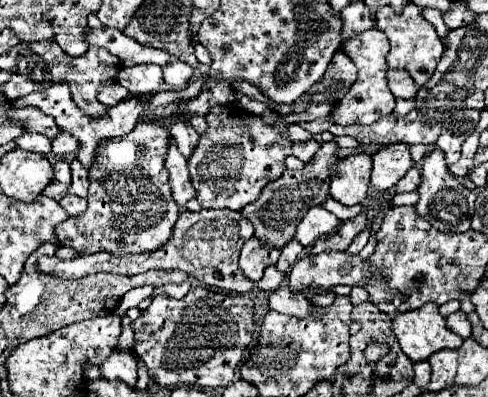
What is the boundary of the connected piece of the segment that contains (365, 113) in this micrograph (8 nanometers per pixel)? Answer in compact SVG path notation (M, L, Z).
M377 27L369 29L369 31L361 31L361 35L355 35L353 39L347 39L341 49L351 57L351 61L357 65L359 69L359 77L353 83L353 87L345 93L345 97L333 107L333 111L329 113L329 119L337 125L371 125L381 117L387 117L393 113L395 109L395 97L387 87L387 63L385 63L385 55L389 53L389 41L385 39L385 33L381 33Z

